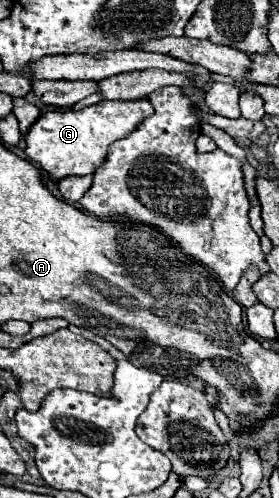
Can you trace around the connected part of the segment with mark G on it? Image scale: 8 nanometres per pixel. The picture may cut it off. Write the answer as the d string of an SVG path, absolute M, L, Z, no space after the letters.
M147 98L141 100L103 100L101 104L89 106L85 110L73 112L73 110L51 110L45 112L33 128L23 136L25 138L25 154L31 162L39 164L41 170L45 170L51 178L61 180L71 174L93 174L107 156L109 144L113 144L119 138L125 138L129 132L133 132L141 122L145 122L149 116L153 116L153 106Z

